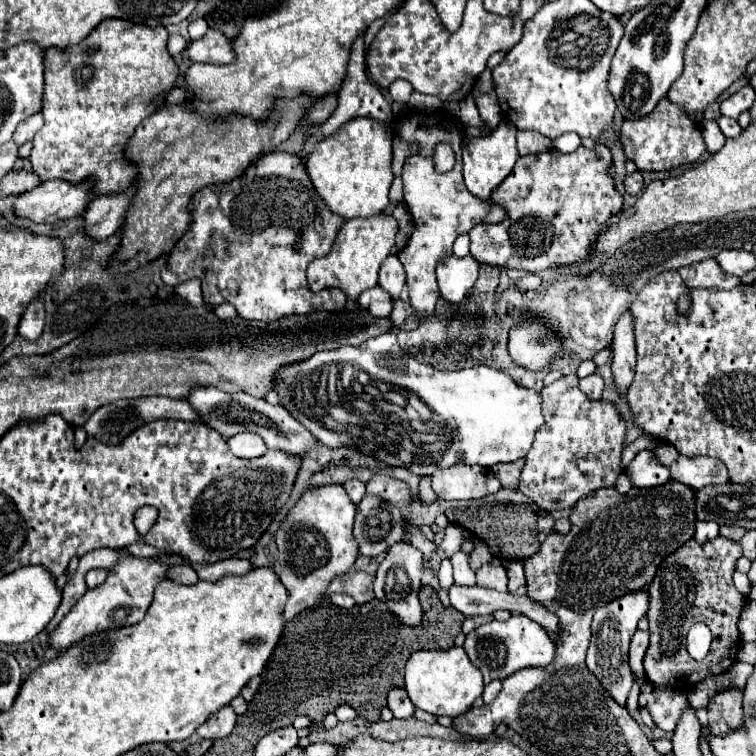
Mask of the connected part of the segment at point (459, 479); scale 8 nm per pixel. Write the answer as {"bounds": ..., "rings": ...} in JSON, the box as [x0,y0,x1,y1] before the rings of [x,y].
{"bounds":[432,465,500,499],"rings":[[[452,465],[432,473],[438,499],[480,499],[500,489],[496,475],[480,465]]]}

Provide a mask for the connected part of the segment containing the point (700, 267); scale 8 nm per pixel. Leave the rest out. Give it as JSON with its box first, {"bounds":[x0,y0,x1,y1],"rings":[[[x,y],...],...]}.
{"bounds":[678,259,740,289],"rings":[[[704,259],[700,263],[688,265],[688,267],[680,267],[678,269],[680,277],[684,279],[686,287],[690,289],[732,289],[736,285],[740,285],[740,279],[734,275],[728,275],[724,271],[720,271],[720,265],[716,263],[716,259]]]}

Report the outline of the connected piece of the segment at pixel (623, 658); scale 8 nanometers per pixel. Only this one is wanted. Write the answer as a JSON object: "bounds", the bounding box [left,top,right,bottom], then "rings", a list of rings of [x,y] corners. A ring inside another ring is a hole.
{"bounds":[586,591,648,707],"rings":[[[636,591],[634,595],[624,595],[608,605],[596,609],[596,613],[594,613],[592,639],[590,639],[586,665],[594,673],[594,677],[600,681],[600,685],[622,707],[626,705],[628,693],[632,689],[632,669],[628,663],[628,647],[630,647],[630,639],[636,631],[636,625],[646,615],[646,611],[648,611],[648,591]]]}

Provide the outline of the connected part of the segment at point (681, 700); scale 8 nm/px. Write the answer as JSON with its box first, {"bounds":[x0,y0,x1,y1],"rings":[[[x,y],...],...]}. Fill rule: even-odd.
{"bounds":[640,683,690,733],"rings":[[[646,683],[640,693],[640,705],[648,709],[654,723],[666,731],[672,733],[682,719],[682,713],[690,707],[690,701],[684,691],[672,689],[672,687],[656,687]]]}

